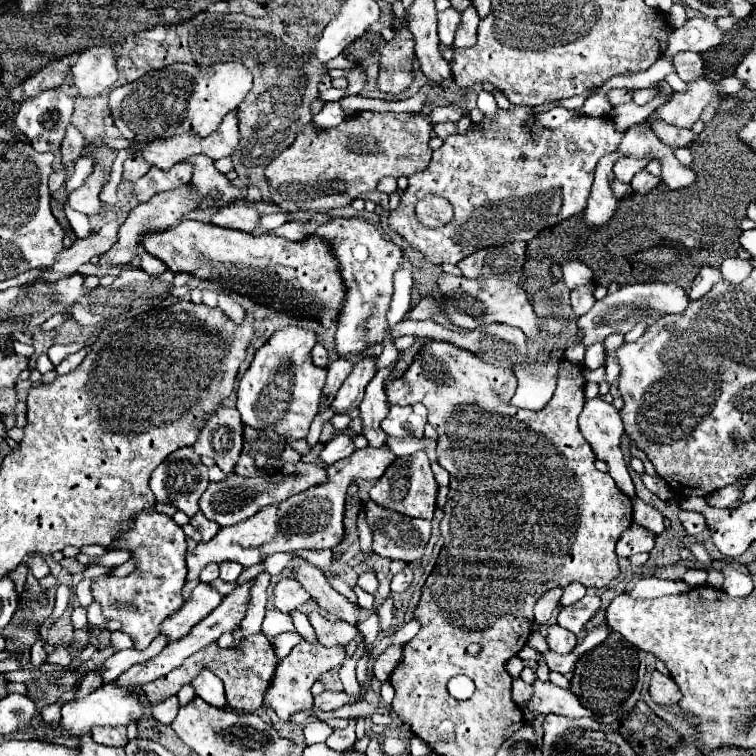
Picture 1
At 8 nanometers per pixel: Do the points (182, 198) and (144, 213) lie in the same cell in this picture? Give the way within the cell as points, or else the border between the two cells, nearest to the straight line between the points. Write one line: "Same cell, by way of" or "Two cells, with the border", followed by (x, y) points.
Same cell, by way of (163, 207)

